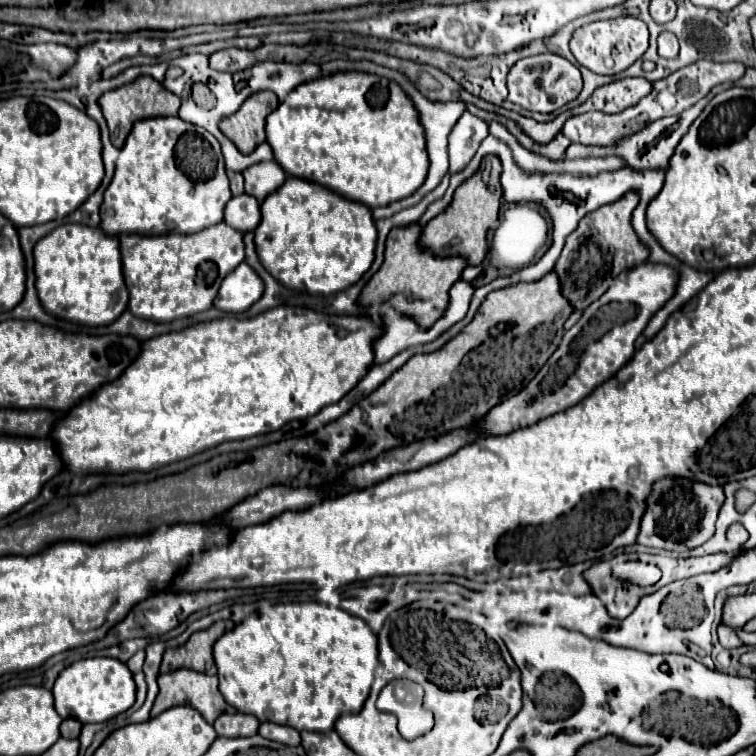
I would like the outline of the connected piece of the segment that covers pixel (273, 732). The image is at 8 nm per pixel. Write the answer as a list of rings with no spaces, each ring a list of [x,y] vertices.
[[[273,722],[261,724],[259,734],[267,740],[275,740],[275,742],[281,742],[281,744],[287,744],[287,746],[299,746],[301,744],[301,736],[295,728],[273,724]]]

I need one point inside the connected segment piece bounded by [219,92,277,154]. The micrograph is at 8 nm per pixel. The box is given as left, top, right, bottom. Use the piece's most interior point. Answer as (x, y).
(246, 127)

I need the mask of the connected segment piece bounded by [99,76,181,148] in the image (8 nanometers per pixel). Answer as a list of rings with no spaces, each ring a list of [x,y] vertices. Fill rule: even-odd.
[[[139,76],[133,84],[125,84],[121,88],[109,90],[99,98],[99,106],[105,114],[109,132],[111,132],[111,142],[121,148],[125,144],[125,138],[131,132],[131,126],[137,120],[145,120],[145,118],[155,118],[155,116],[177,116],[177,110],[181,106],[181,100],[165,90],[157,80],[153,80],[151,76]]]

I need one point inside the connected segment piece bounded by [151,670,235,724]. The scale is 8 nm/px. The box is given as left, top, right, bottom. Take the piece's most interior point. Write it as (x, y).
(200, 690)

